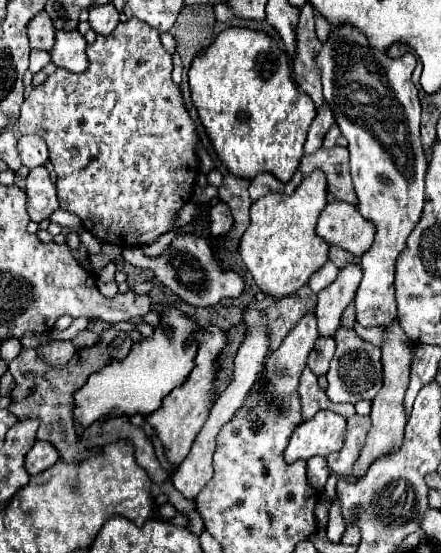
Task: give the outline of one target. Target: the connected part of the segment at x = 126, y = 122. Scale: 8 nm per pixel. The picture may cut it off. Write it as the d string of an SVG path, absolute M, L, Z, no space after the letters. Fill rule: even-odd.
M130 19L128 23L120 23L112 31L112 35L108 35L108 37L98 35L96 43L88 45L88 61L90 61L90 65L88 65L88 71L84 71L84 73L70 73L66 69L58 69L56 73L48 75L46 83L34 87L32 93L22 103L22 113L20 113L18 129L20 129L22 135L36 133L36 135L46 139L48 151L50 151L50 161L52 161L54 171L58 175L56 187L58 187L60 209L76 213L82 219L84 229L88 229L102 243L112 243L112 245L118 245L118 247L144 247L144 245L154 243L162 233L170 231L170 225L176 219L178 209L192 195L192 187L194 187L194 179L196 179L196 169L198 169L196 129L194 129L194 123L192 123L192 119L188 115L188 109L182 103L180 89L170 79L172 57L162 47L160 33L154 27L150 27L148 23L138 21L138 19Z

